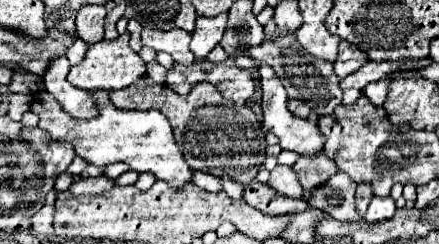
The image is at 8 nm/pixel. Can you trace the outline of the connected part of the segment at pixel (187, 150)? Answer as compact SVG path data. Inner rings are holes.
M144 75L126 89L110 91L110 101L118 109L160 111L170 121L176 143L184 151L188 165L196 171L214 173L214 175L230 175L240 181L240 175L246 175L248 169L260 167L266 159L266 139L254 111L246 105L224 101L222 95L210 83L196 85L190 95L182 97L174 93L170 87L156 85L148 75Z

